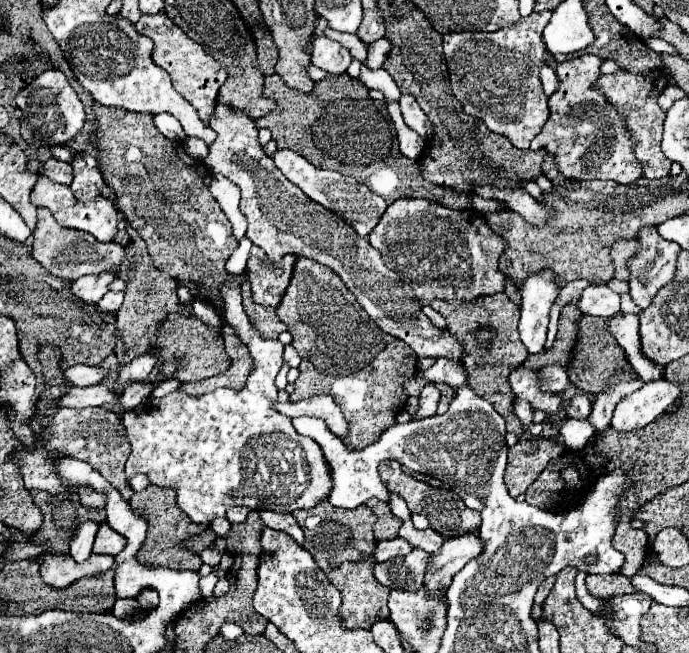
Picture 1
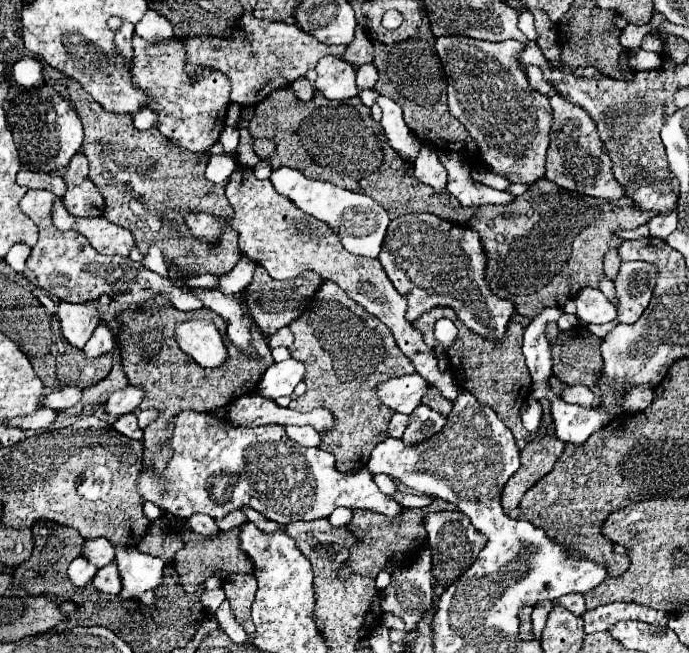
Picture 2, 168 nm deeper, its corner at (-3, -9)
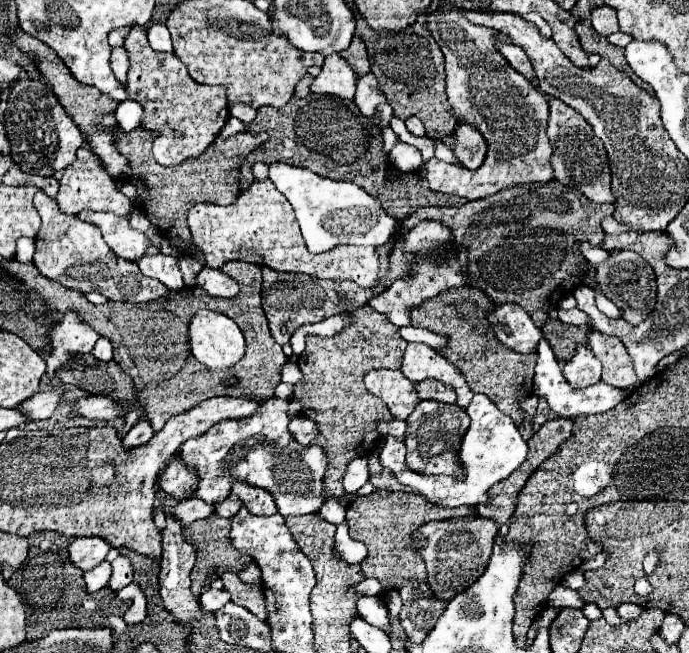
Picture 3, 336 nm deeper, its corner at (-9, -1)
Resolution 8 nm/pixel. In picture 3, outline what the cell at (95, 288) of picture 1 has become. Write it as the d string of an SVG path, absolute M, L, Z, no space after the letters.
M67 313L65 319L49 331L51 337L51 353L39 351L39 355L47 363L47 377L55 379L59 369L73 369L73 359L77 355L91 353L99 335L83 323L75 313Z

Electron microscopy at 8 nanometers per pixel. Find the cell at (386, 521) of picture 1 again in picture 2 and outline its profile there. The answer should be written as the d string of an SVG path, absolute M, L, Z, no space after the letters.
M435 499L427 509L405 509L399 519L391 519L391 517L385 517L381 513L373 513L373 511L367 511L367 509L355 509L353 519L347 523L347 527L363 543L351 547L351 557L345 563L345 569L341 569L341 577L345 577L345 573L377 577L377 573L383 571L383 569L387 569L391 573L391 571L403 567L405 561L409 561L409 557L405 553L407 547L425 537L425 529L423 529L423 523L421 523L423 515L427 511L443 511L443 509L453 509L453 505L449 505L447 501Z

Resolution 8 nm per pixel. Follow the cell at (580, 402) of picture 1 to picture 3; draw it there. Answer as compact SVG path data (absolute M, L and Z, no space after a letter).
M577 345L575 355L563 365L563 377L573 389L583 389L601 381L601 363L587 345Z

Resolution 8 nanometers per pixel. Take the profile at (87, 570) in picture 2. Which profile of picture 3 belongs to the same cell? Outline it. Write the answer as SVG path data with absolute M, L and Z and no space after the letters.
M103 561L101 565L97 565L95 569L91 569L91 571L87 571L83 577L85 577L85 583L87 583L87 589L93 593L93 591L99 591L99 589L103 589L107 583L109 583L109 579L111 579L111 563L107 563L107 561Z

